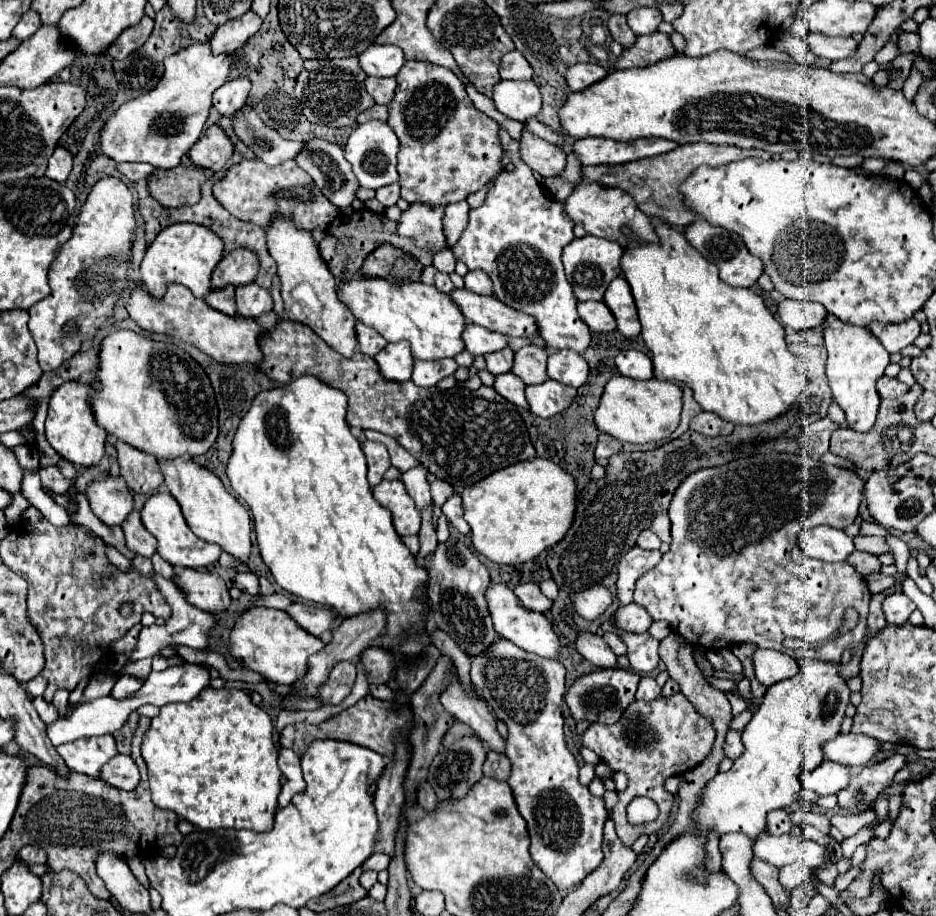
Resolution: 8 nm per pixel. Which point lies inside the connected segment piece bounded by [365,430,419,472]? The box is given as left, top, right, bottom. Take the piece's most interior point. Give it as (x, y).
(401, 459)

